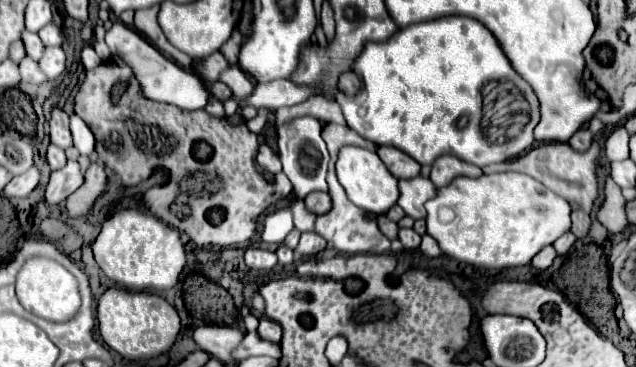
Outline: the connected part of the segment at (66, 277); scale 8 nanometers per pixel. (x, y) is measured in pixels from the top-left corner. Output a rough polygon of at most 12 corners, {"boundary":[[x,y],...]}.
{"boundary":[[46,256],[16,276],[20,304],[50,322],[80,308],[76,278]]}

